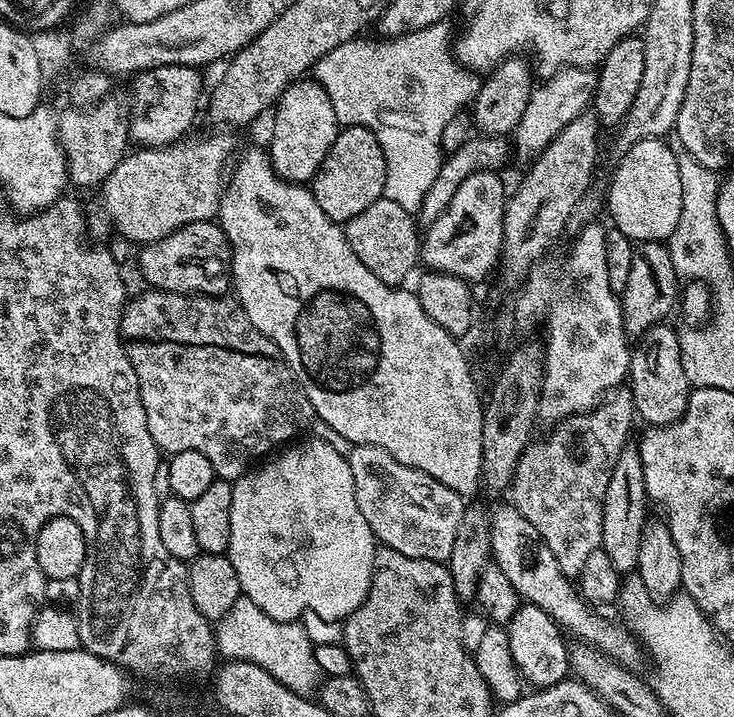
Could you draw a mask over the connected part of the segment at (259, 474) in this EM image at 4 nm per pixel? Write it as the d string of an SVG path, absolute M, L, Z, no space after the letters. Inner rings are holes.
M303 440L277 451L234 481L230 502L230 546L226 554L230 562L234 562L243 599L254 602L254 606L270 618L296 622L303 612L313 612L324 620L340 622L358 610L366 598L372 584L378 541L366 518L362 518L362 510L358 510L354 474L350 474L348 458L321 440ZM268 576L276 576L276 604L268 604Z

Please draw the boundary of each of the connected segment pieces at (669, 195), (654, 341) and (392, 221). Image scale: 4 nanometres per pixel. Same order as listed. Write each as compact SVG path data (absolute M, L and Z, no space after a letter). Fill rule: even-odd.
M667 139L643 140L632 147L626 155L619 157L616 169L608 180L606 212L612 215L611 227L617 228L633 242L642 240L667 241L678 226L682 213L682 177L678 175L678 158L670 150Z
M667 323L656 324L639 337L632 348L629 368L628 386L632 394L633 409L647 425L657 428L672 424L685 413L692 389L682 368L679 333L669 326Z
M383 198L366 206L362 214L350 218L343 225L350 250L358 254L362 266L366 266L366 270L370 270L374 278L393 286L403 285L404 279L411 274L412 267L420 260L422 236L420 232L416 233L416 228L418 229L418 220L413 213L402 210L398 202Z

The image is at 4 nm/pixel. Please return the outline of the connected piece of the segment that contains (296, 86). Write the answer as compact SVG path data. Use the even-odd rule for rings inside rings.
M315 78L294 80L276 101L271 116L272 145L267 145L266 151L272 158L272 169L291 184L307 185L336 141L338 125L330 94Z

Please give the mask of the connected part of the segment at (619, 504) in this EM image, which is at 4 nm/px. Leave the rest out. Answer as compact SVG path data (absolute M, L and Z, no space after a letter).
M632 442L623 448L618 456L618 462L614 466L614 474L610 476L610 483L606 488L606 497L603 499L603 526L602 549L609 555L616 569L622 574L628 574L637 569L638 553L640 551L640 542L643 540L643 532L647 526L648 514L646 508L649 508L650 501L648 491L645 488L645 474L642 471L642 460L639 447Z

